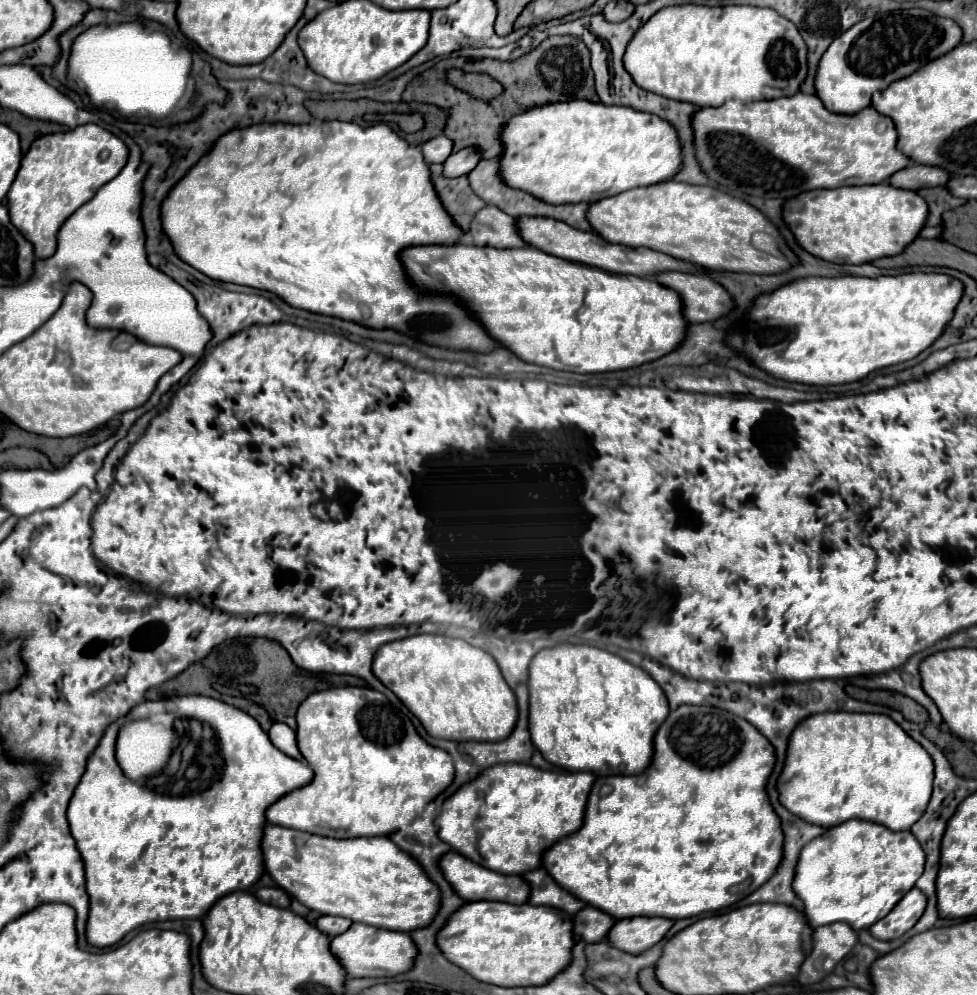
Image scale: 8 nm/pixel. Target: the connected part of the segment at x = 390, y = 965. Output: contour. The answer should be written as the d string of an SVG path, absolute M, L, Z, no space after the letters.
M352 924L344 934L338 934L330 942L330 952L338 958L348 978L388 978L406 972L412 968L412 956L416 956L416 948L408 940L404 932L380 930L368 924Z

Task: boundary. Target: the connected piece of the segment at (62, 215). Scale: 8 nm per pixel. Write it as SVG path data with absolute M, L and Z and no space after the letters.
M82 124L68 132L46 134L32 142L6 198L10 222L34 246L36 258L50 258L56 252L56 234L62 222L88 202L100 186L116 178L126 160L126 144L96 124Z

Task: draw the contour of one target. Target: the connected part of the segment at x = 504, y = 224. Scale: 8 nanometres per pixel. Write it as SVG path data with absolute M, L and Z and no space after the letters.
M484 206L482 210L476 212L470 224L470 236L472 242L476 242L478 246L494 246L494 248L528 246L516 230L516 220L506 212L500 212L500 208L492 206Z

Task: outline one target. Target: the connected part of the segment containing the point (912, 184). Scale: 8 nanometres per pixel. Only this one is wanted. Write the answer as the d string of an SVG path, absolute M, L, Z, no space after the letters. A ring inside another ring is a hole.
M912 164L894 172L886 180L886 184L904 188L904 190L920 190L920 188L930 188L930 186L944 186L944 180L948 180L948 172L940 172L940 168Z

